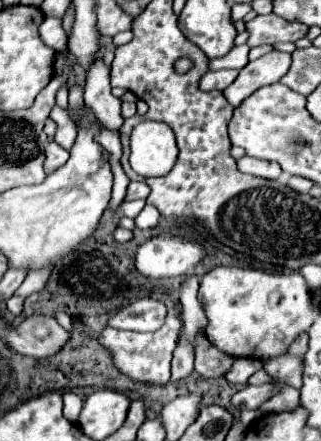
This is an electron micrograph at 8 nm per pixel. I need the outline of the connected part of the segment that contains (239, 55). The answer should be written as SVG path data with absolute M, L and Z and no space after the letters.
M239 45L235 47L231 53L227 53L221 59L213 59L209 63L209 71L217 71L217 69L243 69L247 65L247 53L249 53L249 45Z

